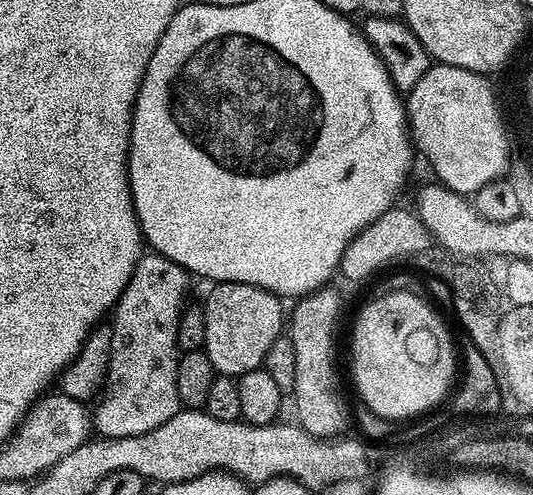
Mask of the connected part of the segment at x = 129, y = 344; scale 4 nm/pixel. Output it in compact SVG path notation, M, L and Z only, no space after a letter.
M153 251L143 252L142 258L128 279L128 287L120 295L118 304L112 310L112 351L110 366L106 372L104 393L108 396L92 413L92 425L103 437L135 437L144 435L172 419L180 411L176 391L176 371L180 350L178 347L178 320L187 304L186 288L192 282L191 274L182 269L172 259L161 257Z

